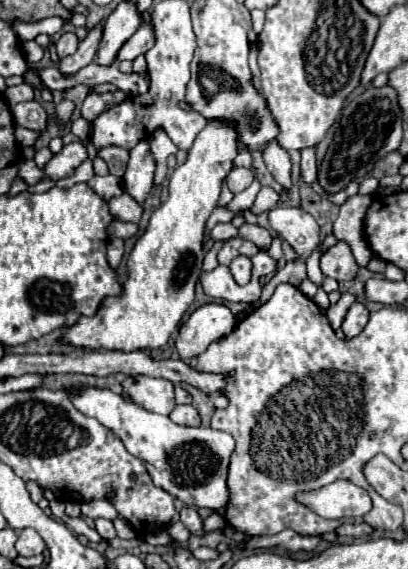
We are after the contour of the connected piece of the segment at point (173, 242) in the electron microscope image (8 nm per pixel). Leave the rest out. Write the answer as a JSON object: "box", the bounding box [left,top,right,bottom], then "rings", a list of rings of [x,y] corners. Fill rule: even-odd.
{"box":[63,119,239,351],"rings":[[[209,119],[205,129],[195,137],[193,147],[189,149],[187,161],[179,165],[171,179],[169,179],[169,199],[157,207],[149,219],[149,225],[145,229],[145,235],[135,243],[127,269],[129,277],[123,285],[121,297],[107,297],[103,305],[99,307],[97,315],[93,317],[81,317],[69,331],[65,333],[63,341],[85,347],[85,349],[119,349],[119,351],[135,351],[135,349],[157,349],[165,345],[171,337],[171,333],[181,323],[183,313],[195,299],[195,285],[201,275],[201,261],[205,257],[203,253],[203,235],[205,235],[205,223],[211,215],[211,211],[217,207],[217,199],[221,193],[223,179],[233,167],[233,159],[239,153],[239,133],[237,127],[227,119]]]}

